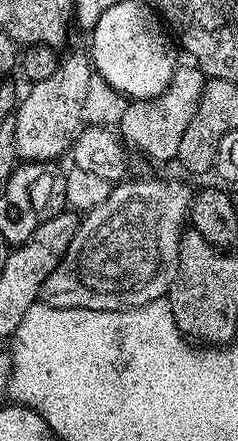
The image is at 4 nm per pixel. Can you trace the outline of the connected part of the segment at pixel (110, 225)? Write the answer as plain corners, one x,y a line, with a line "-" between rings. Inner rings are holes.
130,180
114,185
103,203
84,213
78,221
75,240
63,260
43,280
40,301
51,308
83,308
84,310
129,310
143,307
164,297
173,285
178,270
179,244
184,234
193,192
175,180

